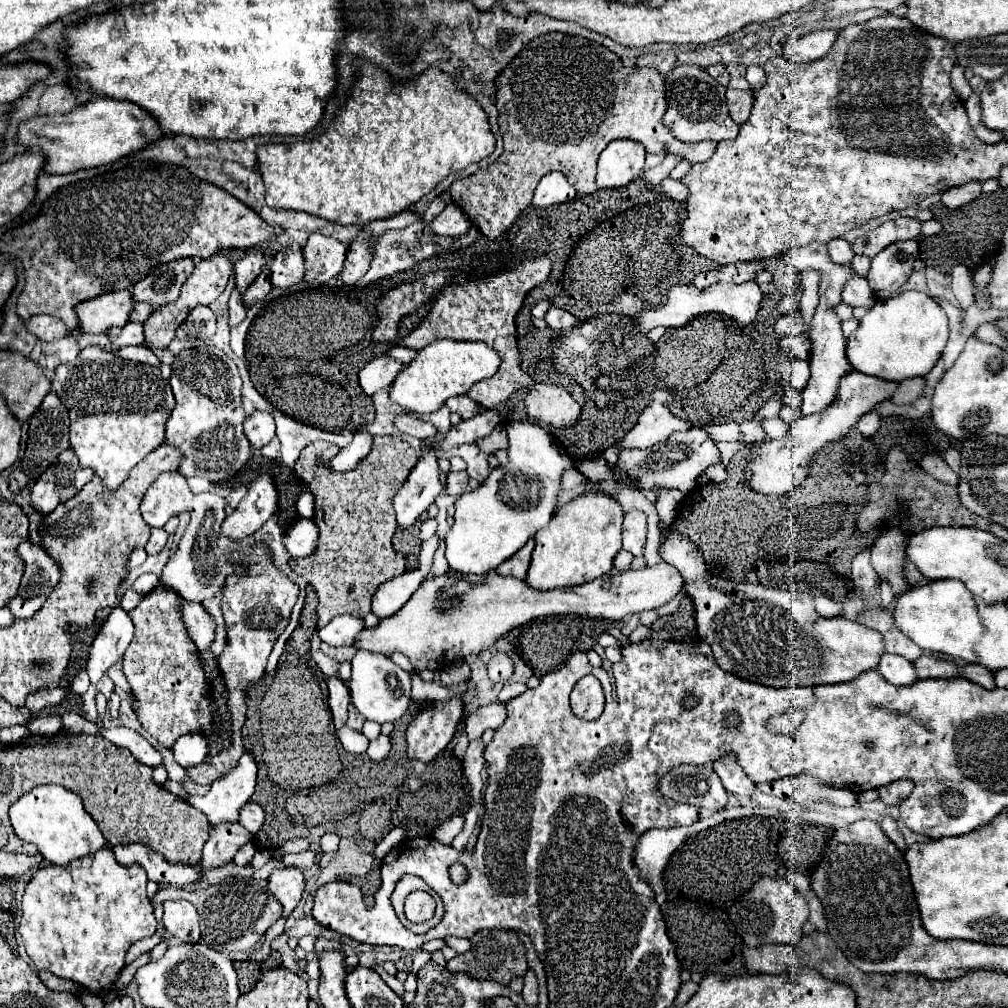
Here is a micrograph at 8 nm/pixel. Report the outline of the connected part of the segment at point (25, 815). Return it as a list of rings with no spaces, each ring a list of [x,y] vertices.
[[[37,786],[19,796],[9,808],[9,818],[15,834],[25,842],[35,844],[51,864],[69,864],[71,860],[83,858],[105,846],[105,838],[93,818],[85,812],[81,798],[63,786]]]

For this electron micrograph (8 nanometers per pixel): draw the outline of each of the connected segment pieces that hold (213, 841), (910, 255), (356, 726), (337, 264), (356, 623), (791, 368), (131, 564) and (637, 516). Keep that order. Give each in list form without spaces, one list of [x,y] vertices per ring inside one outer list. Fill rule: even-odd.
[[[223,822],[223,826],[215,826],[215,830],[209,830],[209,839],[203,847],[203,860],[201,870],[209,870],[215,866],[223,866],[233,860],[235,852],[251,842],[251,834],[243,830],[239,822]]]
[[[917,240],[895,242],[881,250],[867,272],[867,282],[879,300],[887,300],[897,294],[897,290],[907,282],[913,272],[913,262],[919,256]]]
[[[351,704],[349,706],[349,718],[347,718],[347,726],[353,728],[353,730],[361,730],[363,728],[363,722],[365,718],[359,714],[359,710],[355,710],[355,706]]]
[[[311,234],[303,246],[305,256],[305,276],[309,284],[325,284],[337,276],[343,268],[347,246],[331,236]]]
[[[337,616],[327,626],[319,628],[317,634],[329,646],[353,646],[355,638],[363,632],[365,624],[353,616]]]
[[[797,359],[785,362],[785,364],[781,364],[779,374],[789,382],[789,386],[793,386],[797,392],[801,392],[807,386],[811,376],[809,362]]]
[[[135,548],[135,550],[131,552],[129,562],[127,562],[127,574],[125,574],[125,580],[127,580],[129,572],[131,572],[133,568],[137,568],[137,566],[141,566],[141,564],[145,562],[145,558],[147,558],[147,554],[145,554],[145,550],[143,550],[143,548]]]
[[[641,510],[625,512],[623,548],[633,556],[643,556],[645,542],[647,542],[647,514]]]

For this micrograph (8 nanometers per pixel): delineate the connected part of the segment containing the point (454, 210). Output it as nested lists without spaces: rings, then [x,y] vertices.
[[[447,204],[443,212],[431,220],[431,228],[441,236],[459,236],[471,228],[471,220],[455,204]]]

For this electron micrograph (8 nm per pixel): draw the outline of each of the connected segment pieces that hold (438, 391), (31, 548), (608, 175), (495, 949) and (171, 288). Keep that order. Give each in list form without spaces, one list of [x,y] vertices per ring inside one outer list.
[[[437,340],[423,350],[397,374],[395,384],[389,386],[389,398],[405,410],[415,414],[439,410],[449,396],[465,394],[471,384],[489,378],[497,372],[501,358],[495,350],[483,342],[457,342],[457,340]]]
[[[21,542],[17,554],[25,562],[25,574],[17,596],[11,598],[7,608],[15,618],[29,618],[45,604],[45,598],[59,582],[59,568],[41,546],[31,542]]]
[[[613,140],[599,156],[597,186],[621,188],[639,176],[645,166],[645,146],[635,140]]]
[[[483,930],[483,932],[477,932],[475,938],[471,938],[471,942],[473,942],[471,950],[449,960],[447,970],[463,972],[477,980],[493,980],[493,982],[503,982],[503,984],[509,984],[513,978],[527,974],[529,966],[525,962],[525,948],[519,944],[515,932]]]
[[[181,258],[175,262],[161,264],[133,286],[131,296],[135,302],[147,302],[153,308],[167,306],[177,300],[179,288],[191,276],[193,268],[195,264],[191,258]]]

